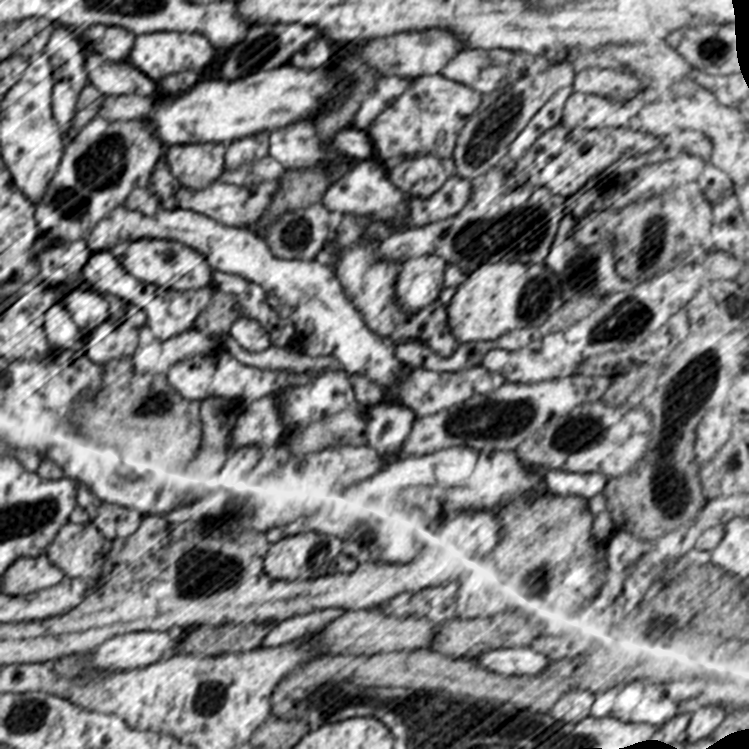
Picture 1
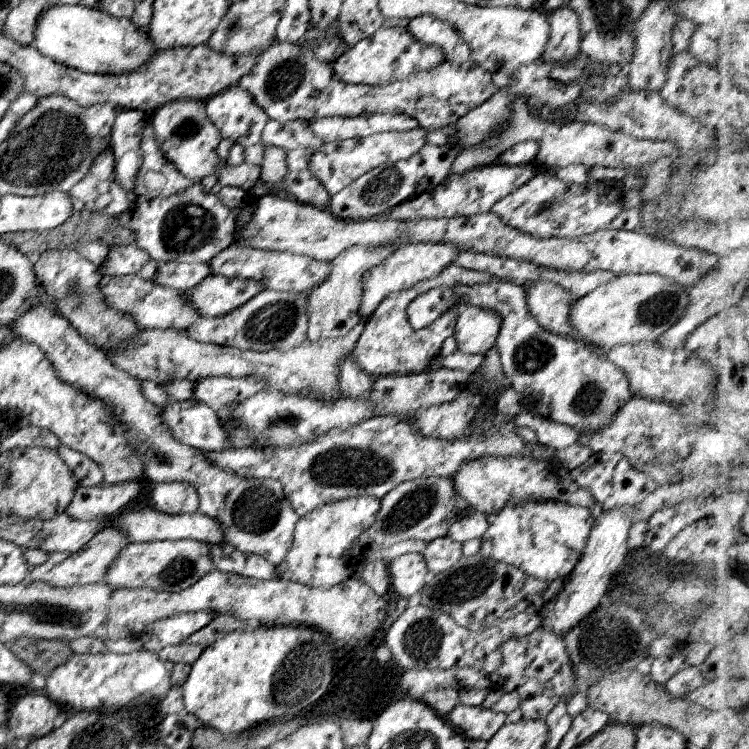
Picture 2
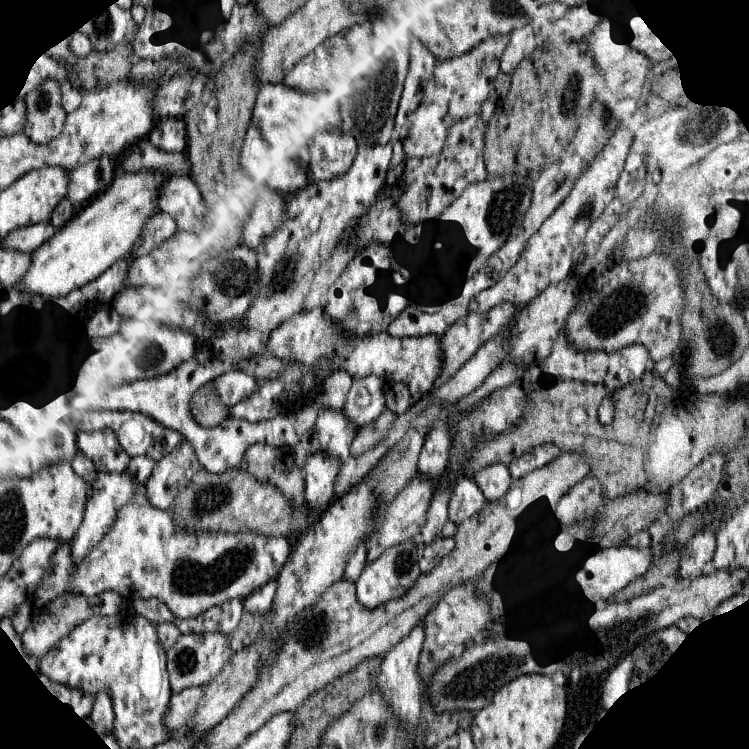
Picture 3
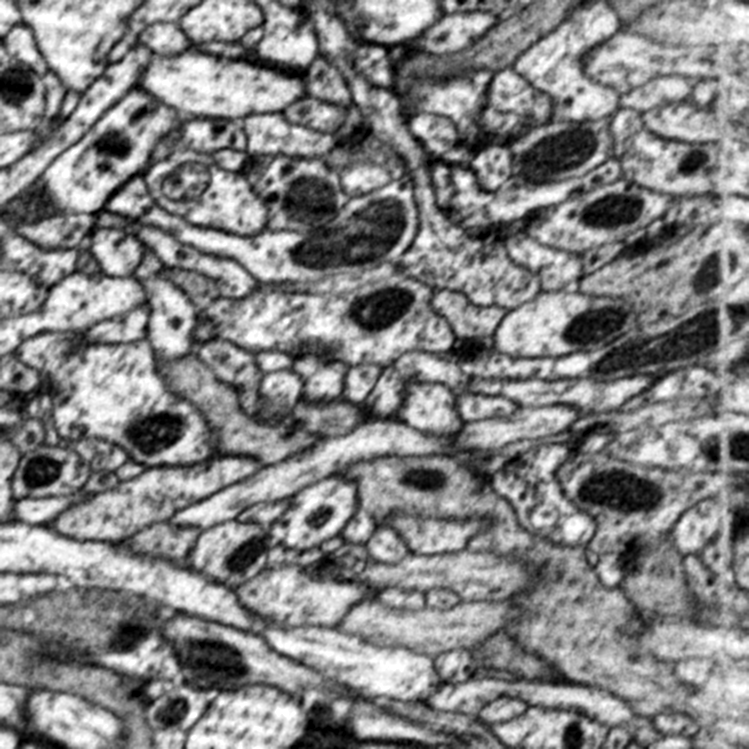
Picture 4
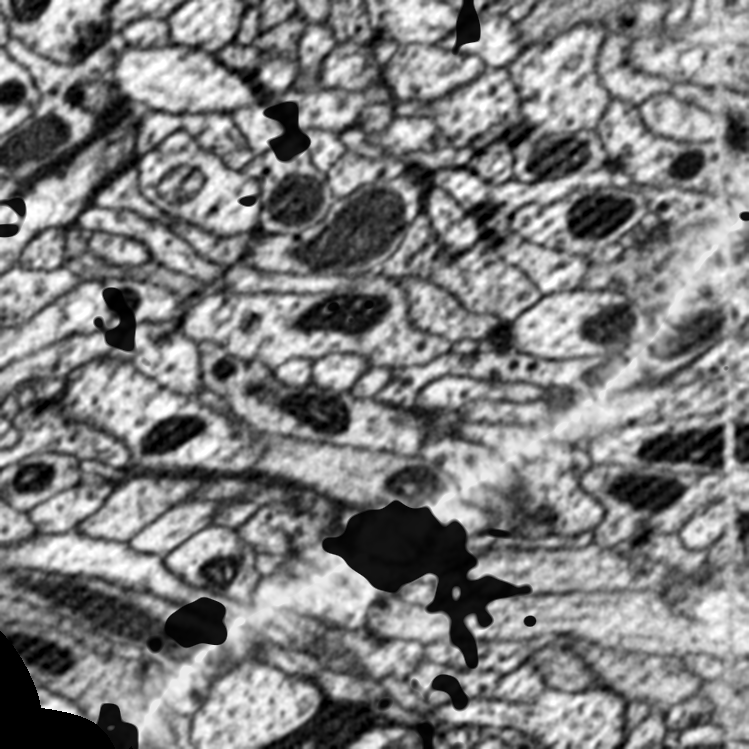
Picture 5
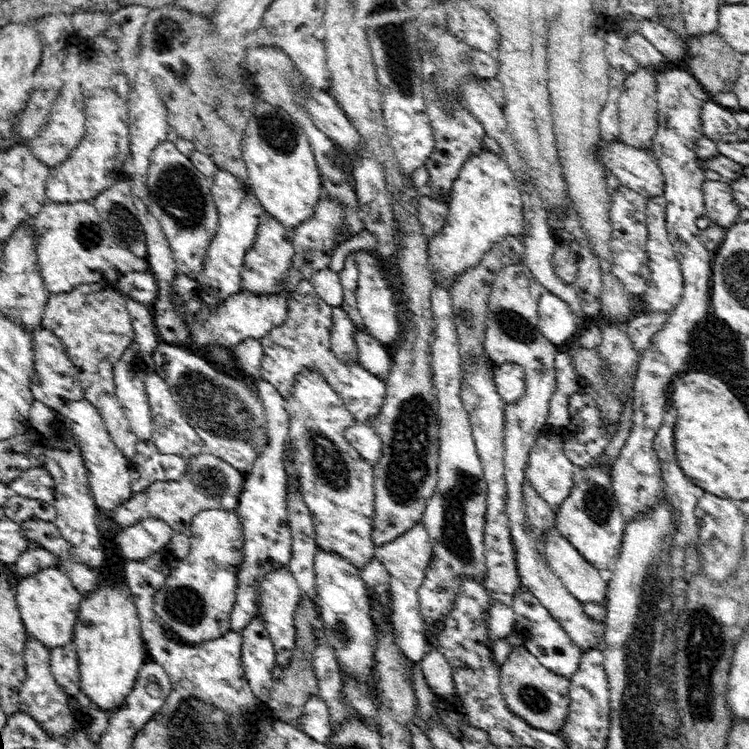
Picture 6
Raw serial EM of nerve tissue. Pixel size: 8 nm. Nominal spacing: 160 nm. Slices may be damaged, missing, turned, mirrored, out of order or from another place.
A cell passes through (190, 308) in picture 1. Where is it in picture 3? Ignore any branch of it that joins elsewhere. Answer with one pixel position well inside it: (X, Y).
(316, 218)

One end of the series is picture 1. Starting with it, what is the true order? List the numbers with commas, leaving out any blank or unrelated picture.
1, 3, 4, 5, 6, 2

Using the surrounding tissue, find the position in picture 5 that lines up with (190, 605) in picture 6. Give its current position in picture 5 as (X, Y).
(174, 157)

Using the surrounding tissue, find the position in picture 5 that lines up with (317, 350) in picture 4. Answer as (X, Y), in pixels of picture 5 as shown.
(312, 354)

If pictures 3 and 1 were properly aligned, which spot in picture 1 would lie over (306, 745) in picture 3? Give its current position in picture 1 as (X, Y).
(140, 675)

